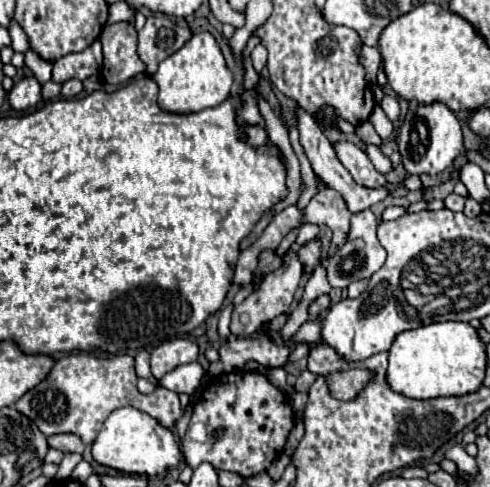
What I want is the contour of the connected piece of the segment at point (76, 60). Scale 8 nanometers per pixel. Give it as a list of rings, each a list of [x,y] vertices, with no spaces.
[[[99,39],[89,45],[89,49],[79,53],[69,53],[53,63],[53,81],[65,83],[67,79],[79,79],[85,81],[93,73],[99,71],[99,59],[101,59],[101,43]]]

